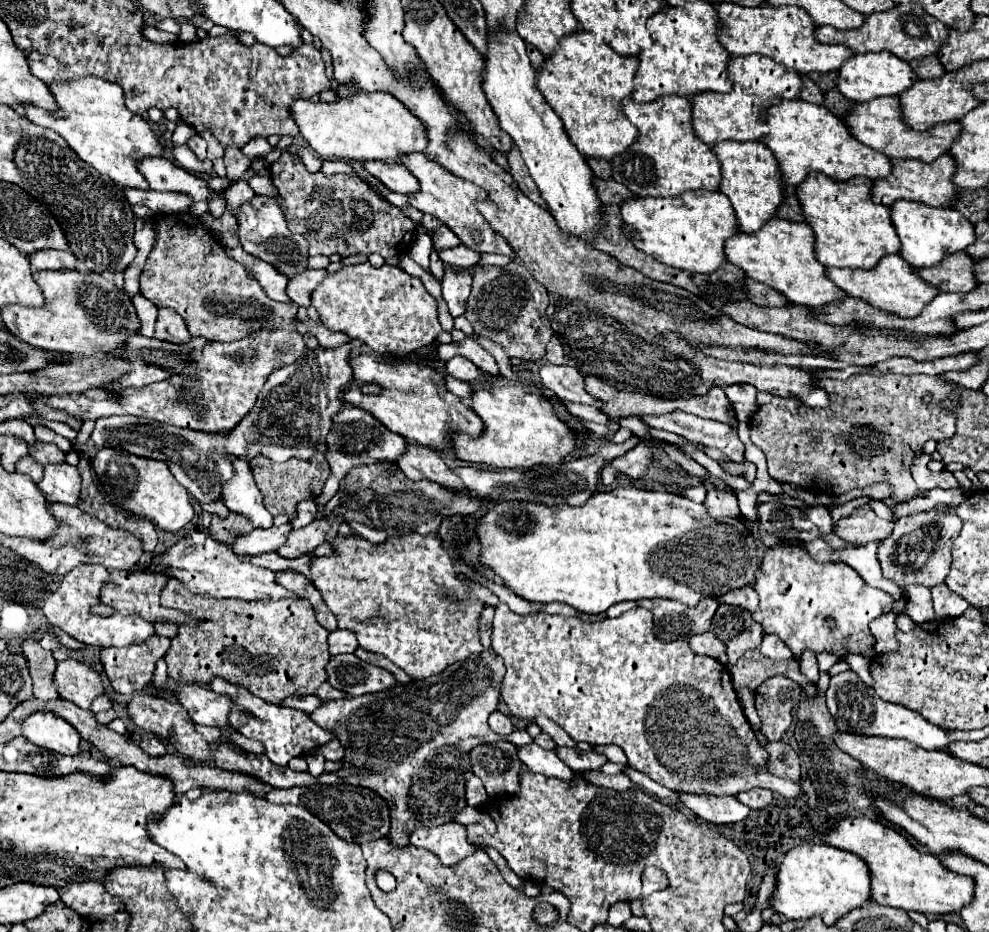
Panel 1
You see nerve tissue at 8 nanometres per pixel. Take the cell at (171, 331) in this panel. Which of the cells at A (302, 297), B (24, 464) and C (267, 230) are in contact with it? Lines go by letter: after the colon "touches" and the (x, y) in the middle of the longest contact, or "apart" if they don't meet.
A: apart
B: apart
C: apart

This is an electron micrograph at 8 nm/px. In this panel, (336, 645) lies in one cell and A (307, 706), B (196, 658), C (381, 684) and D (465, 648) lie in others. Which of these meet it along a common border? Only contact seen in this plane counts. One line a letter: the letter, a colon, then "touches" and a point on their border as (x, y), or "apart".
A: apart
B: touches (327, 644)
C: touches (343, 653)
D: touches (352, 631)

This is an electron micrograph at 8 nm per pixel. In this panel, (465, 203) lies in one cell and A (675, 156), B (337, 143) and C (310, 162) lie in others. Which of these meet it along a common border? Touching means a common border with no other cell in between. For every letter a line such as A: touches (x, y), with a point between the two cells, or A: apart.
A: apart
B: touches (411, 171)
C: apart

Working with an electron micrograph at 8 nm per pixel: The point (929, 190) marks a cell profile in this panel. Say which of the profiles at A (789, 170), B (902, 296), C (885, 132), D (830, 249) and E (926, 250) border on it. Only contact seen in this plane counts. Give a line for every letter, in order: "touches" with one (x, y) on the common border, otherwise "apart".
A: touches (890, 172)
B: apart
C: touches (920, 160)
D: touches (874, 200)
E: touches (920, 201)

